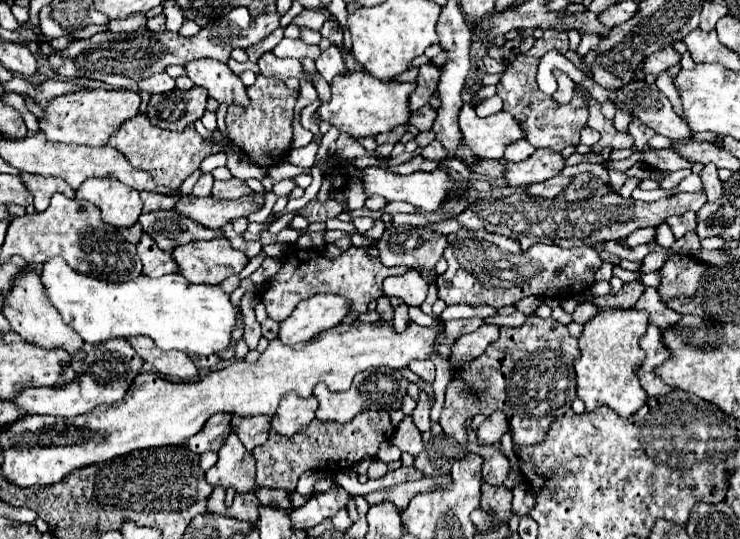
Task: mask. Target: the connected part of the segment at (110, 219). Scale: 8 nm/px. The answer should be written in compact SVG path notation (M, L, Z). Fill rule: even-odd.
M88 178L76 192L78 200L92 202L100 208L102 220L116 228L130 228L142 214L140 194L110 178Z

